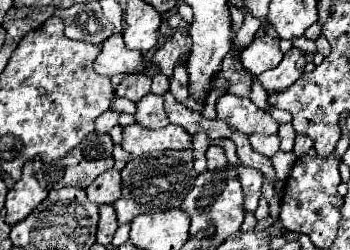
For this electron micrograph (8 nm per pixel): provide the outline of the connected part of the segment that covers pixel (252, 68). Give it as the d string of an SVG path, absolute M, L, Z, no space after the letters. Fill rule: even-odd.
M258 36L254 42L244 48L242 52L242 66L252 74L262 74L264 70L270 70L272 66L280 64L280 58L284 54L278 48L278 40L270 36Z

